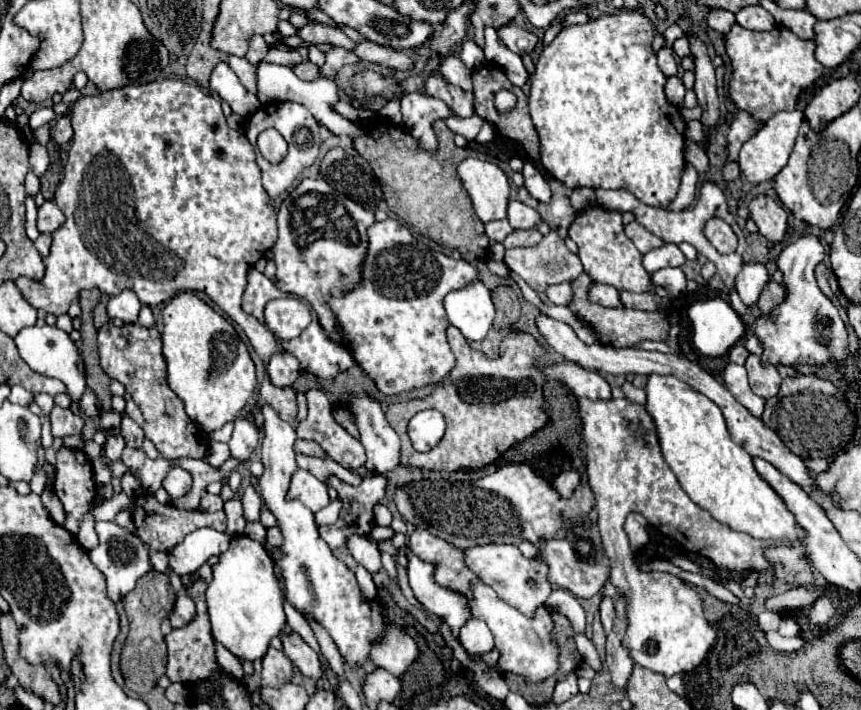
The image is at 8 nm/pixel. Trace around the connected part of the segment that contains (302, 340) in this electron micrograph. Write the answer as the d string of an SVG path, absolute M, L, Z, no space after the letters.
M313 317L313 323L303 329L299 337L279 341L279 347L295 355L301 363L301 369L323 379L335 377L339 371L355 365L353 355L347 349L335 345L335 341L331 341L327 333L323 333L317 317Z

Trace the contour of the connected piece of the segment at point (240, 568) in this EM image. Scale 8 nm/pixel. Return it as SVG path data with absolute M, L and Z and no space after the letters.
M239 535L231 539L229 549L213 565L213 579L205 595L213 637L239 659L261 659L269 641L281 633L287 623L283 611L283 593L275 575L275 561L259 541Z

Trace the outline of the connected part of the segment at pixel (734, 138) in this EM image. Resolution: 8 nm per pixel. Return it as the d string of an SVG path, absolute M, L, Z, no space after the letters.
M737 111L735 119L731 121L731 129L729 129L729 161L737 161L739 157L739 149L741 145L751 139L759 129L763 127L763 123L755 121L747 111Z

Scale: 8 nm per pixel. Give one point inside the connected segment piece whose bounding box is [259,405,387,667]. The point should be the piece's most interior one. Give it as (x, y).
(319, 586)

